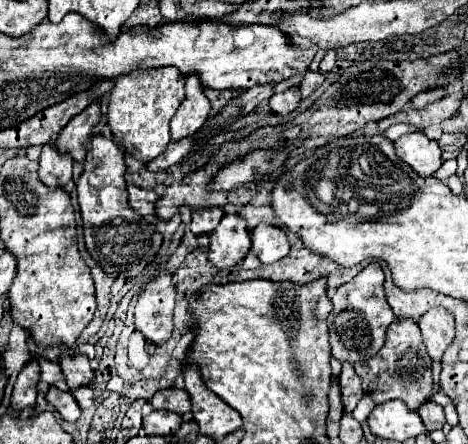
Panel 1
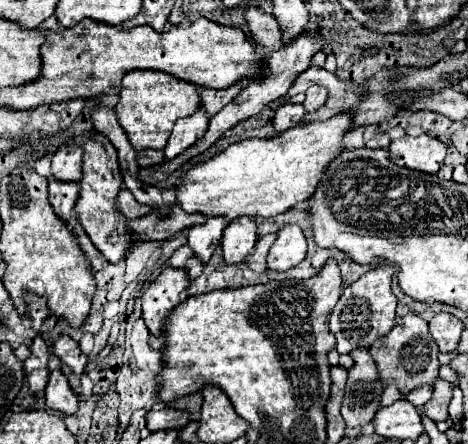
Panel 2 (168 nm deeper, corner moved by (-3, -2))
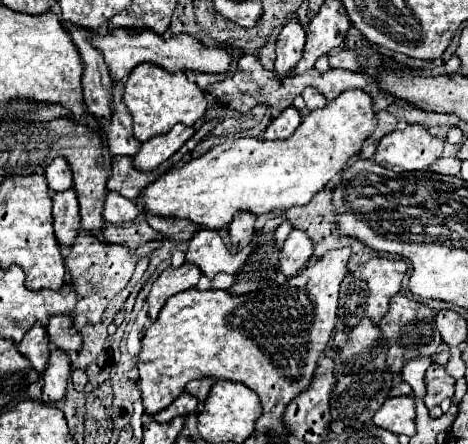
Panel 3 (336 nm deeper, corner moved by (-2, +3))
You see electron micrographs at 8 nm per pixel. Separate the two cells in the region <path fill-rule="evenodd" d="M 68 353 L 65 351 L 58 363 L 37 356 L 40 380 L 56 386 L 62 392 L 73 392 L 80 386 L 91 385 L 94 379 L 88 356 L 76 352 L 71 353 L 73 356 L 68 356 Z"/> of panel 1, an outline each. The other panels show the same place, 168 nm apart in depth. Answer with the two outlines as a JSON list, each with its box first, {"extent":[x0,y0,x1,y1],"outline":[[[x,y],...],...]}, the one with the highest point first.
[{"extent":[58,351,94,392],"outline":[[[65,351],[58,363],[61,365],[69,388],[73,392],[80,386],[91,385],[94,379],[94,371],[88,356],[76,352],[71,353],[73,356],[68,356],[68,353]]]},{"extent":[37,356,72,392],"outline":[[[37,356],[37,363],[40,366],[40,380],[50,386],[56,386],[62,392],[72,392],[67,385],[66,378],[59,363],[45,360],[44,357],[39,356]]]}]

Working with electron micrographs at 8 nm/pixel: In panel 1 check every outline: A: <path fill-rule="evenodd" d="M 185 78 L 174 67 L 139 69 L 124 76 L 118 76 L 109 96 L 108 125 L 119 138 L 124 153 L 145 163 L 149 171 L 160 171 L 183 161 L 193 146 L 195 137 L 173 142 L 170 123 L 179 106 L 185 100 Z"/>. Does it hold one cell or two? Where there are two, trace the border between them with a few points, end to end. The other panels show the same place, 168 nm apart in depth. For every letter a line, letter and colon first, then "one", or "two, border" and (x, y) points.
A: two, border (171, 140), (160, 154), (145, 163)

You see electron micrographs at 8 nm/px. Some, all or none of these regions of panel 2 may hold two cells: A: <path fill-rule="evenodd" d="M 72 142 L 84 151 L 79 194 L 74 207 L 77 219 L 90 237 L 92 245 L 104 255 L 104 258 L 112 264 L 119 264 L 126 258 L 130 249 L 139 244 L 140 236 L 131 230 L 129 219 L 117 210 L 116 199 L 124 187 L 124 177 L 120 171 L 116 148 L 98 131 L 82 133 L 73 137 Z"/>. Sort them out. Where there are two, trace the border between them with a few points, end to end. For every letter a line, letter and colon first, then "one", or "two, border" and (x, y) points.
A: one

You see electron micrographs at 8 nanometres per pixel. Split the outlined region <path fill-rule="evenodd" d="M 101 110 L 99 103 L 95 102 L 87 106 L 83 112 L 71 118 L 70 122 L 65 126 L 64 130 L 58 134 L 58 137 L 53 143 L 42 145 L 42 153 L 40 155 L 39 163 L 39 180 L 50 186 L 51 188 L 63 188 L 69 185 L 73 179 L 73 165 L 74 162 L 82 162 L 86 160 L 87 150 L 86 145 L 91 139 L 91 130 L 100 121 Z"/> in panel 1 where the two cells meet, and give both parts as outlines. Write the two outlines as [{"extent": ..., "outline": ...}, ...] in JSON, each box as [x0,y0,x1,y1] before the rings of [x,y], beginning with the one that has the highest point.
[{"extent":[53,103,100,163],"outline":[[[99,103],[90,104],[83,112],[71,118],[53,142],[54,146],[61,154],[71,156],[74,162],[84,163],[87,155],[86,145],[92,136],[91,130],[100,121],[100,116]]]},{"extent":[39,143,74,188],"outline":[[[53,143],[42,145],[39,163],[39,180],[51,188],[63,188],[73,179],[74,161],[71,156],[61,154]]]}]

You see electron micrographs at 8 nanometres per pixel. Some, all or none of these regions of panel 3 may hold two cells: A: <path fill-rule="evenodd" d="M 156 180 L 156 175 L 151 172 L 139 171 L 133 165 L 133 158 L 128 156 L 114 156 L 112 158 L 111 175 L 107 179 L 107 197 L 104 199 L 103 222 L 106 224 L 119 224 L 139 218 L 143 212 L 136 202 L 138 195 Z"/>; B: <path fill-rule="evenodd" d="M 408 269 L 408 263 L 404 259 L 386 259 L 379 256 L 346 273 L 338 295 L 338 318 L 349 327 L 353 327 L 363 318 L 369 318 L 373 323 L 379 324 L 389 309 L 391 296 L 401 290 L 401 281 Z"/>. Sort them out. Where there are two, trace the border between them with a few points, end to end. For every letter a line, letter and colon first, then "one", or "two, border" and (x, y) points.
A: two, border (108, 192), (114, 191), (135, 202)
B: one

